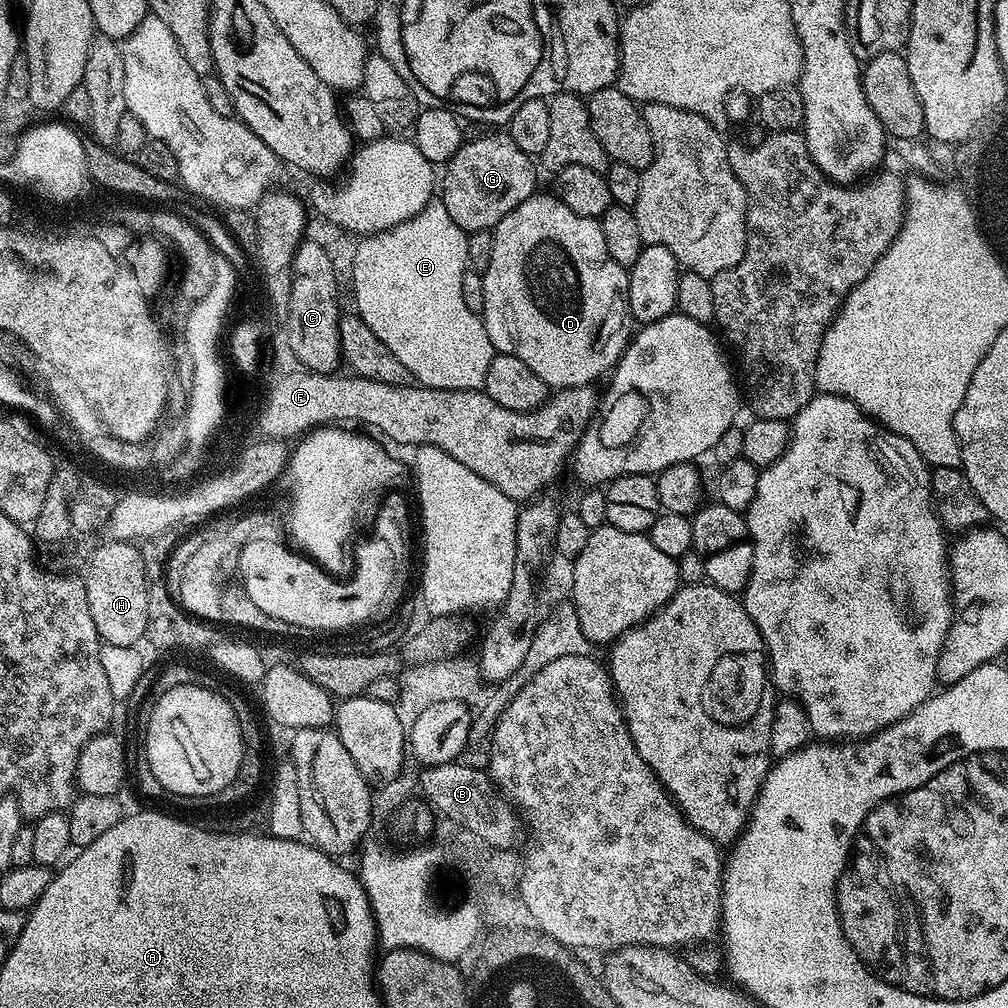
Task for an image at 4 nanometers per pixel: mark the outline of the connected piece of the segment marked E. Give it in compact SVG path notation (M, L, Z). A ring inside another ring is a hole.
M429 202L414 218L384 232L371 233L359 241L357 257L353 259L353 278L350 292L356 295L355 311L374 330L390 354L410 370L413 381L425 388L454 390L483 389L486 370L494 349L490 334L486 334L483 319L466 306L462 298L462 278L469 271L466 258L468 233L462 231L446 214L443 202Z

